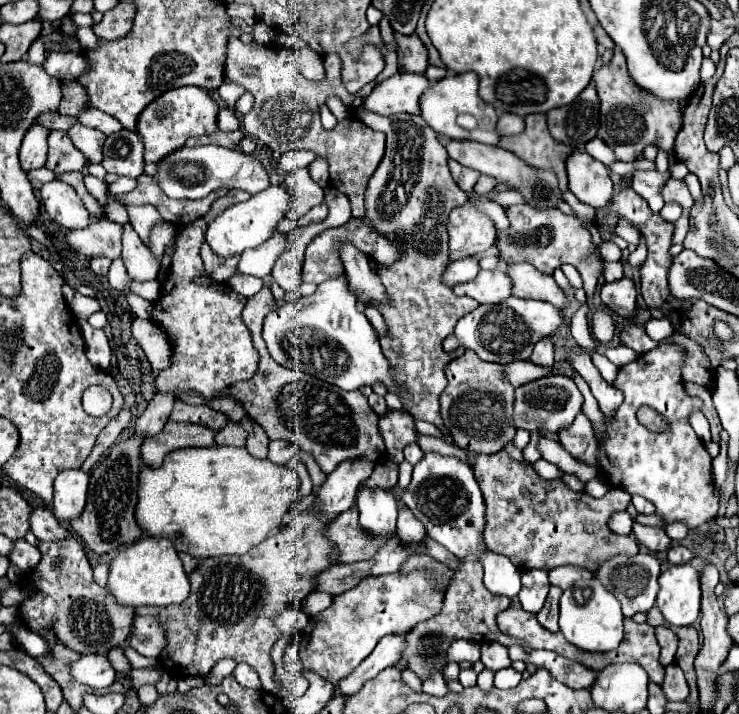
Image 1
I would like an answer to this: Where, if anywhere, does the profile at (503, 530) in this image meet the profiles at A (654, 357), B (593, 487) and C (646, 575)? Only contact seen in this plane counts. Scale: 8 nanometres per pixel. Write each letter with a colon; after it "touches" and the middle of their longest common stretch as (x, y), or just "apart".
A: touches (623, 490)
B: touches (595, 497)
C: touches (615, 556)

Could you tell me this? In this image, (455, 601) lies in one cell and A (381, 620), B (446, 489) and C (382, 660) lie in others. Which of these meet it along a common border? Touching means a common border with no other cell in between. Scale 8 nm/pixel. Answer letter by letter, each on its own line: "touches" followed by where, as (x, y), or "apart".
A: touches (435, 614)
B: touches (469, 554)
C: touches (406, 644)

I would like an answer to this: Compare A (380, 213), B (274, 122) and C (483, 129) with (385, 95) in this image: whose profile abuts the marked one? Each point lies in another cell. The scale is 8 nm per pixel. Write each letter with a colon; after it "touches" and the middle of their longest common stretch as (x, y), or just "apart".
A: touches (390, 115)
B: touches (375, 86)
C: touches (421, 96)

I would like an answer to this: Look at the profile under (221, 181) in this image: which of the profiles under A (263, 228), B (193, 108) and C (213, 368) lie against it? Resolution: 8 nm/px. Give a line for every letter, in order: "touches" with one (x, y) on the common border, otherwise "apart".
A: touches (261, 191)
B: touches (171, 153)
C: touches (241, 189)

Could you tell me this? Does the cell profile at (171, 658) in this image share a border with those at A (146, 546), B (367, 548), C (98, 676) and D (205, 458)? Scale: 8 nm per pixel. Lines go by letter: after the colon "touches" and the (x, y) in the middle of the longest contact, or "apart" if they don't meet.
A: touches (160, 606)
B: touches (332, 541)
C: apart
D: touches (224, 555)

